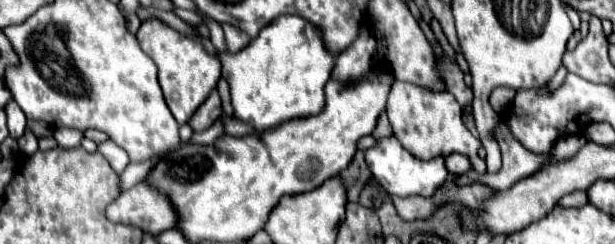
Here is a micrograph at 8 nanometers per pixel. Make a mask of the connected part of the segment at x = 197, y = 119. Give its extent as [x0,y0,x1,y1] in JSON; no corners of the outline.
[188,89,222,133]

